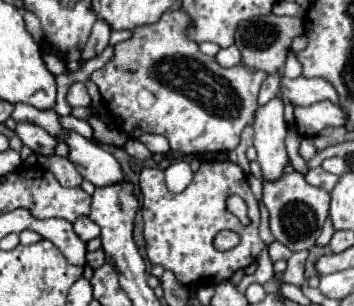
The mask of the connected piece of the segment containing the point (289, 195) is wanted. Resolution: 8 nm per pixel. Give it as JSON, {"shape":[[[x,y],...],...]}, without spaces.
{"shape":[[[251,162],[251,174],[263,182],[263,204],[269,210],[269,228],[275,240],[287,246],[291,252],[309,250],[317,242],[323,222],[329,216],[329,194],[307,184],[299,172],[285,174],[277,180],[265,180],[259,164]]]}

